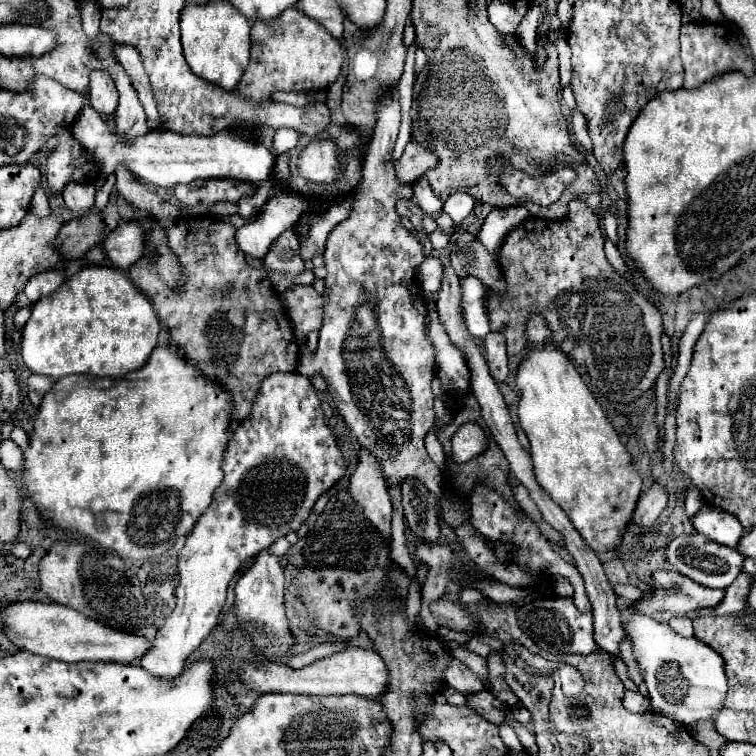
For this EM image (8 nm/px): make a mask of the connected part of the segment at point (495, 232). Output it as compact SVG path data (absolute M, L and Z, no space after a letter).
M511 206L511 208L493 208L479 234L477 240L489 250L489 254L493 256L493 260L497 262L497 252L499 246L503 246L503 238L521 222L525 222L529 218L529 210L525 206Z

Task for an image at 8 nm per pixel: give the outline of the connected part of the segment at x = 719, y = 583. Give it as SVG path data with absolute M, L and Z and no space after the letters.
M697 532L689 534L689 536L685 536L685 534L677 536L667 546L667 562L683 576L687 576L707 588L727 588L739 576L739 572L743 568L743 560L745 558L735 548L711 542L709 538L703 538Z

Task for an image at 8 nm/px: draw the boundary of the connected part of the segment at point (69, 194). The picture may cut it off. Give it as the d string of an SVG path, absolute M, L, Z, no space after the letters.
M67 184L63 190L63 198L65 198L65 206L69 210L73 210L75 216L83 216L87 214L93 204L95 204L95 186L87 186L87 184Z

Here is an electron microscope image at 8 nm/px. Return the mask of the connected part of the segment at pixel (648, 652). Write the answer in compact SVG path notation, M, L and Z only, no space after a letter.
M621 610L621 624L631 640L635 660L649 690L651 706L657 714L667 714L681 724L693 724L695 720L713 718L725 702L727 678L723 670L723 658L695 636L685 638L671 630L667 624L653 620L647 614Z

